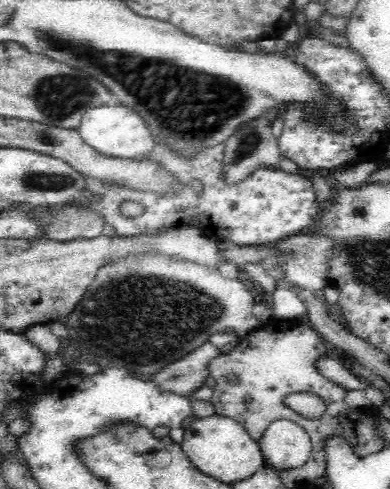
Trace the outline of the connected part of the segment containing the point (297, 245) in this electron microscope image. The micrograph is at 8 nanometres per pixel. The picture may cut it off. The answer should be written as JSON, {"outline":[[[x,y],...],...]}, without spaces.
{"outline":[[[301,232],[281,241],[279,248],[285,252],[279,258],[279,263],[283,265],[290,282],[296,282],[310,291],[326,287],[325,262],[329,243],[325,239],[311,241],[307,234]]]}

